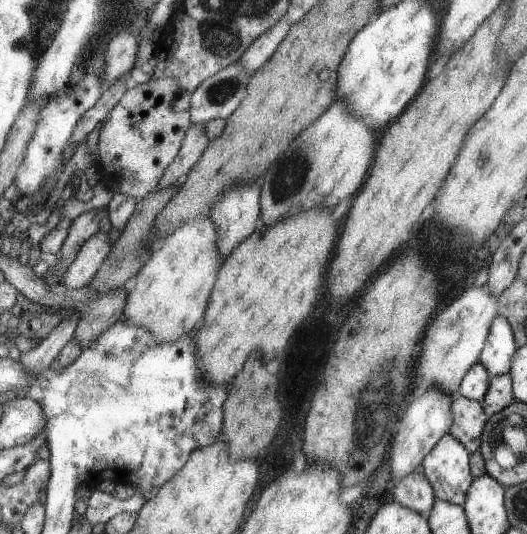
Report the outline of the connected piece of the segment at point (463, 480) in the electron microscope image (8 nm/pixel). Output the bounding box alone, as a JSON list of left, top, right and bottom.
[424,433,473,506]

